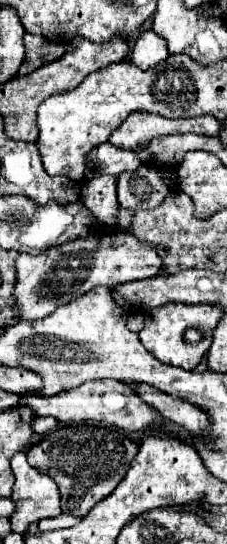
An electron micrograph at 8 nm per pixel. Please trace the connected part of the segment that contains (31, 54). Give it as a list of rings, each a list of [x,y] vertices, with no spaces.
[[[25,34],[25,60],[17,76],[27,76],[29,72],[41,68],[45,62],[55,62],[65,54],[65,46],[57,42],[47,42],[41,36]]]

